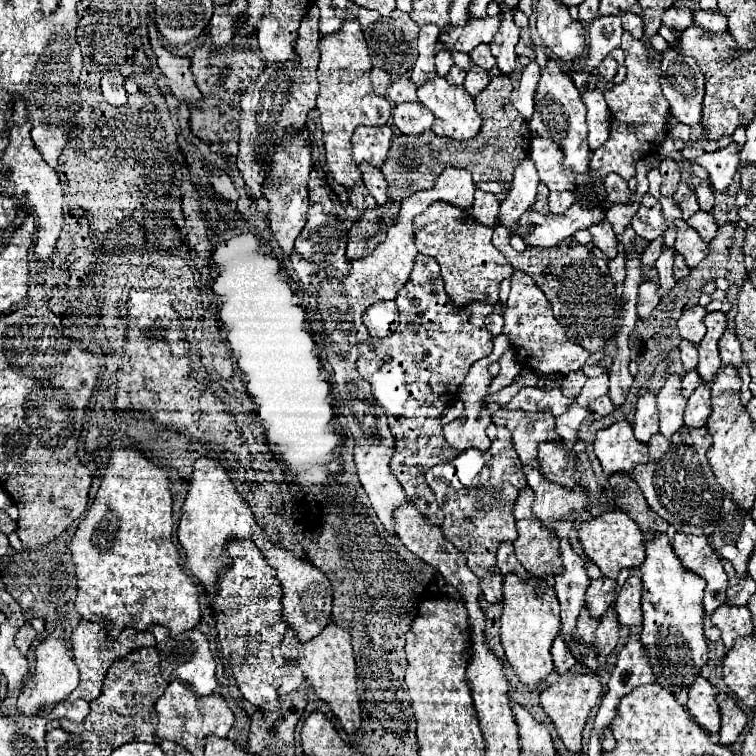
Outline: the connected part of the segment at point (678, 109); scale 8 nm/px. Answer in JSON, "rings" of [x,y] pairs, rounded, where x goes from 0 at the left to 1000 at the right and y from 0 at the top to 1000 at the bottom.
{"rings":[[[897,65],[876,70],[876,120],[886,136],[886,149],[907,165],[926,163],[929,128],[931,128],[931,99],[913,73],[907,75]]]}

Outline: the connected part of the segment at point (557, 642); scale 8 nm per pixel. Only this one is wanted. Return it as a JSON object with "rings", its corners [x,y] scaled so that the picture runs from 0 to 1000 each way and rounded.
{"rings":[[[738,840],[738,843],[733,845],[733,851],[730,851],[730,872],[733,872],[735,888],[741,888],[741,890],[757,885],[759,877],[762,877],[762,872],[754,866],[754,861],[751,861],[751,856],[749,856],[749,851],[746,851],[746,845],[743,845],[743,840]]]}

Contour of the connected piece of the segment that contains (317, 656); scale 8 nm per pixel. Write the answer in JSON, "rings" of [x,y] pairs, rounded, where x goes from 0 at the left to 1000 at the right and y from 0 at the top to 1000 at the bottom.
{"rings":[[[434,824],[423,840],[402,851],[402,858],[397,864],[402,896],[410,901],[415,917],[439,938],[439,943],[447,948],[452,956],[455,967],[460,972],[471,970],[479,951],[476,951],[476,927],[474,927],[474,890],[471,890],[471,872],[468,872],[468,856],[466,856],[466,843],[460,835],[447,829],[444,824]]]}

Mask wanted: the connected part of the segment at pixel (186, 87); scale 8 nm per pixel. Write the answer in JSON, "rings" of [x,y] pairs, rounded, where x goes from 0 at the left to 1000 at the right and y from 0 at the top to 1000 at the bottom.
{"rings":[[[201,38],[198,44],[198,60],[201,60],[201,67],[209,78],[209,89],[212,94],[225,104],[225,118],[228,118],[228,126],[241,134],[241,136],[254,136],[254,134],[265,134],[267,126],[262,120],[262,115],[257,112],[257,102],[251,97],[251,78],[243,78],[243,75],[233,75],[228,73],[225,67],[220,67],[206,46],[206,41]]]}

